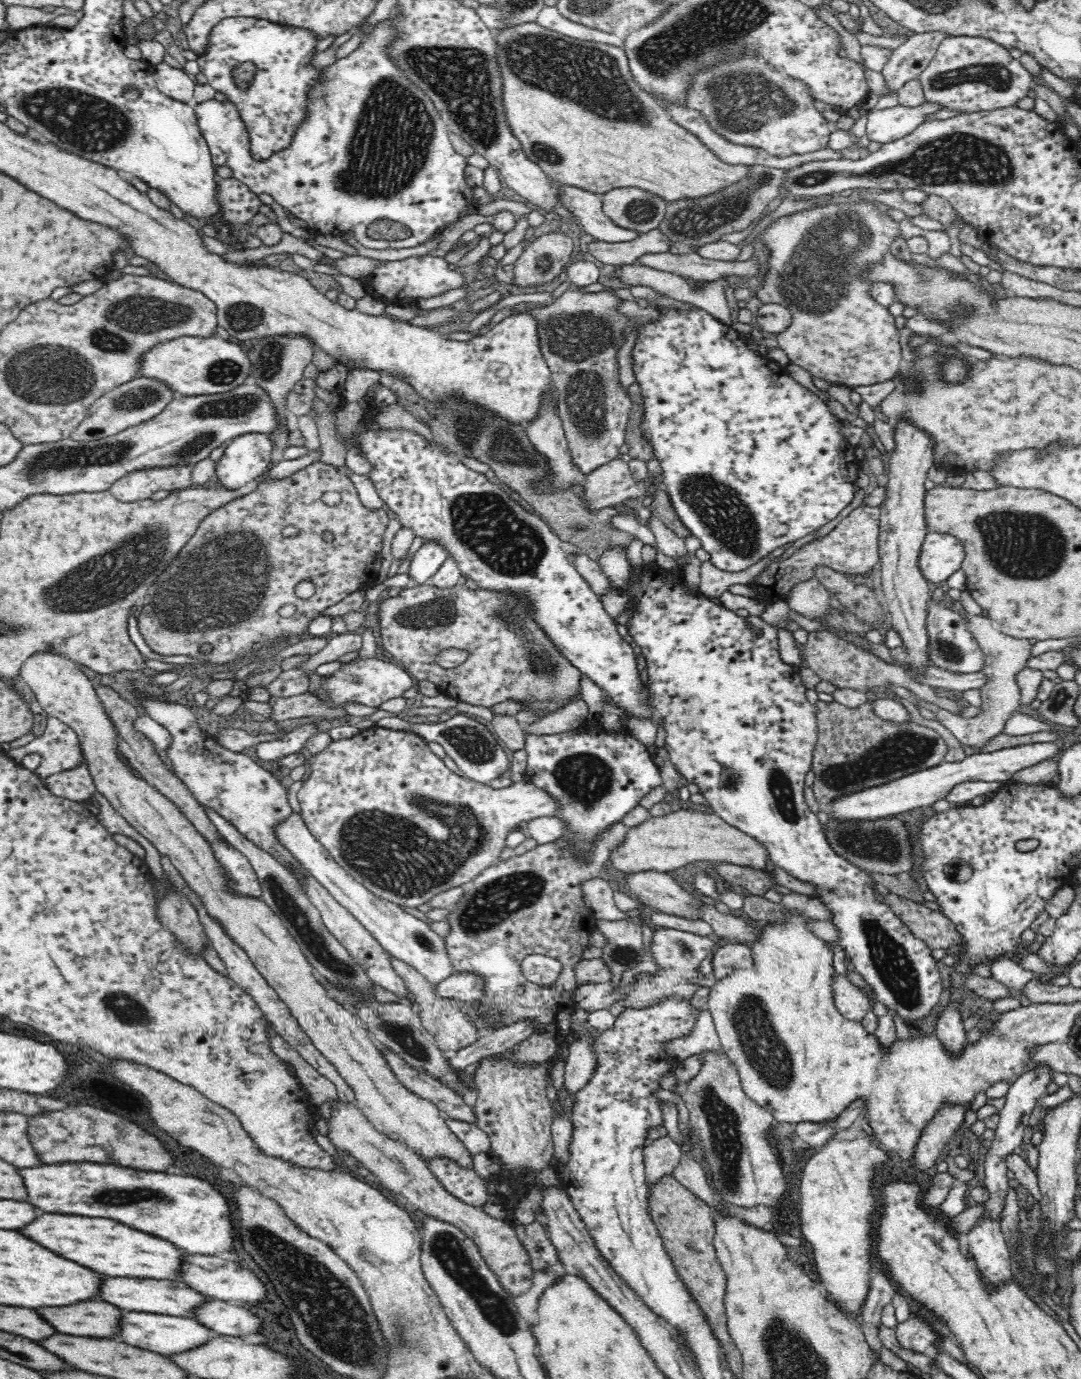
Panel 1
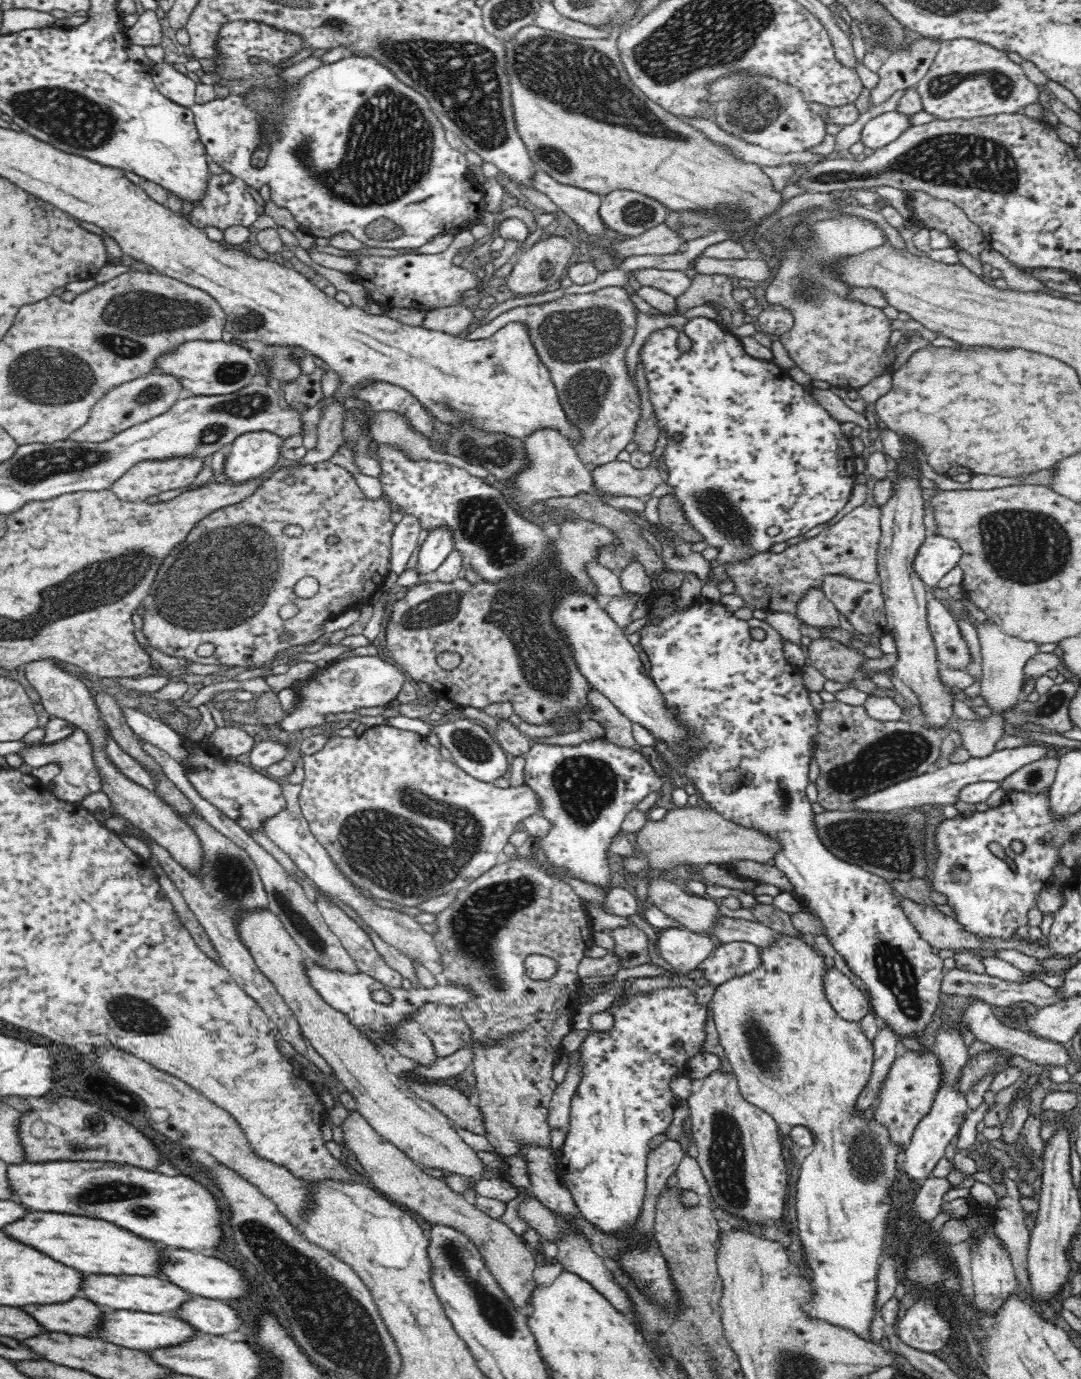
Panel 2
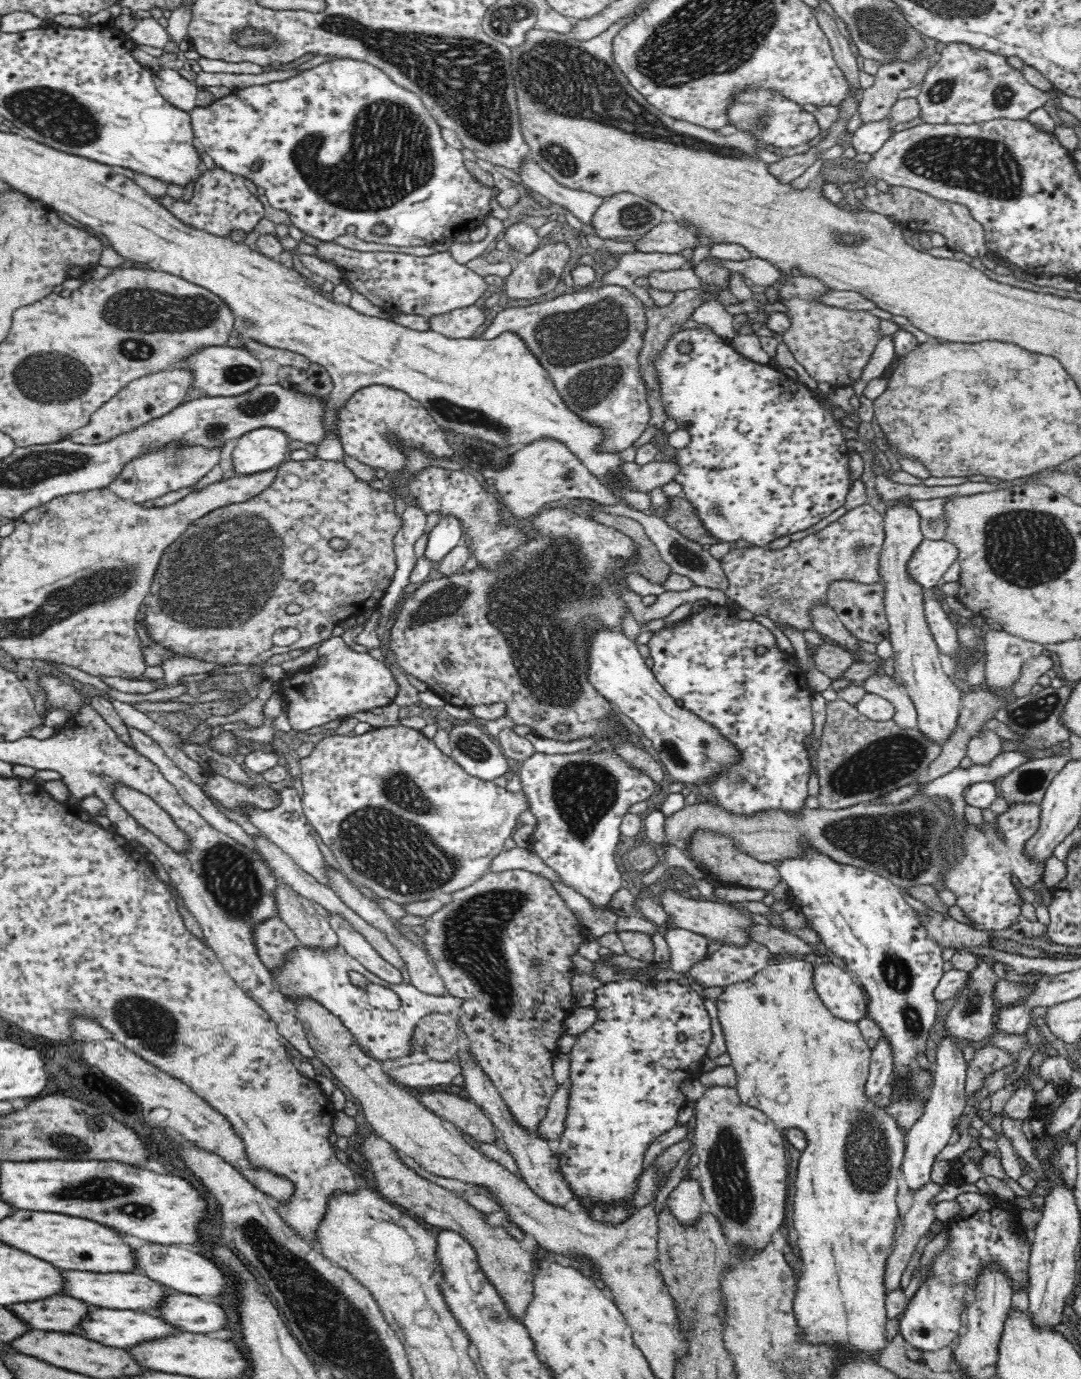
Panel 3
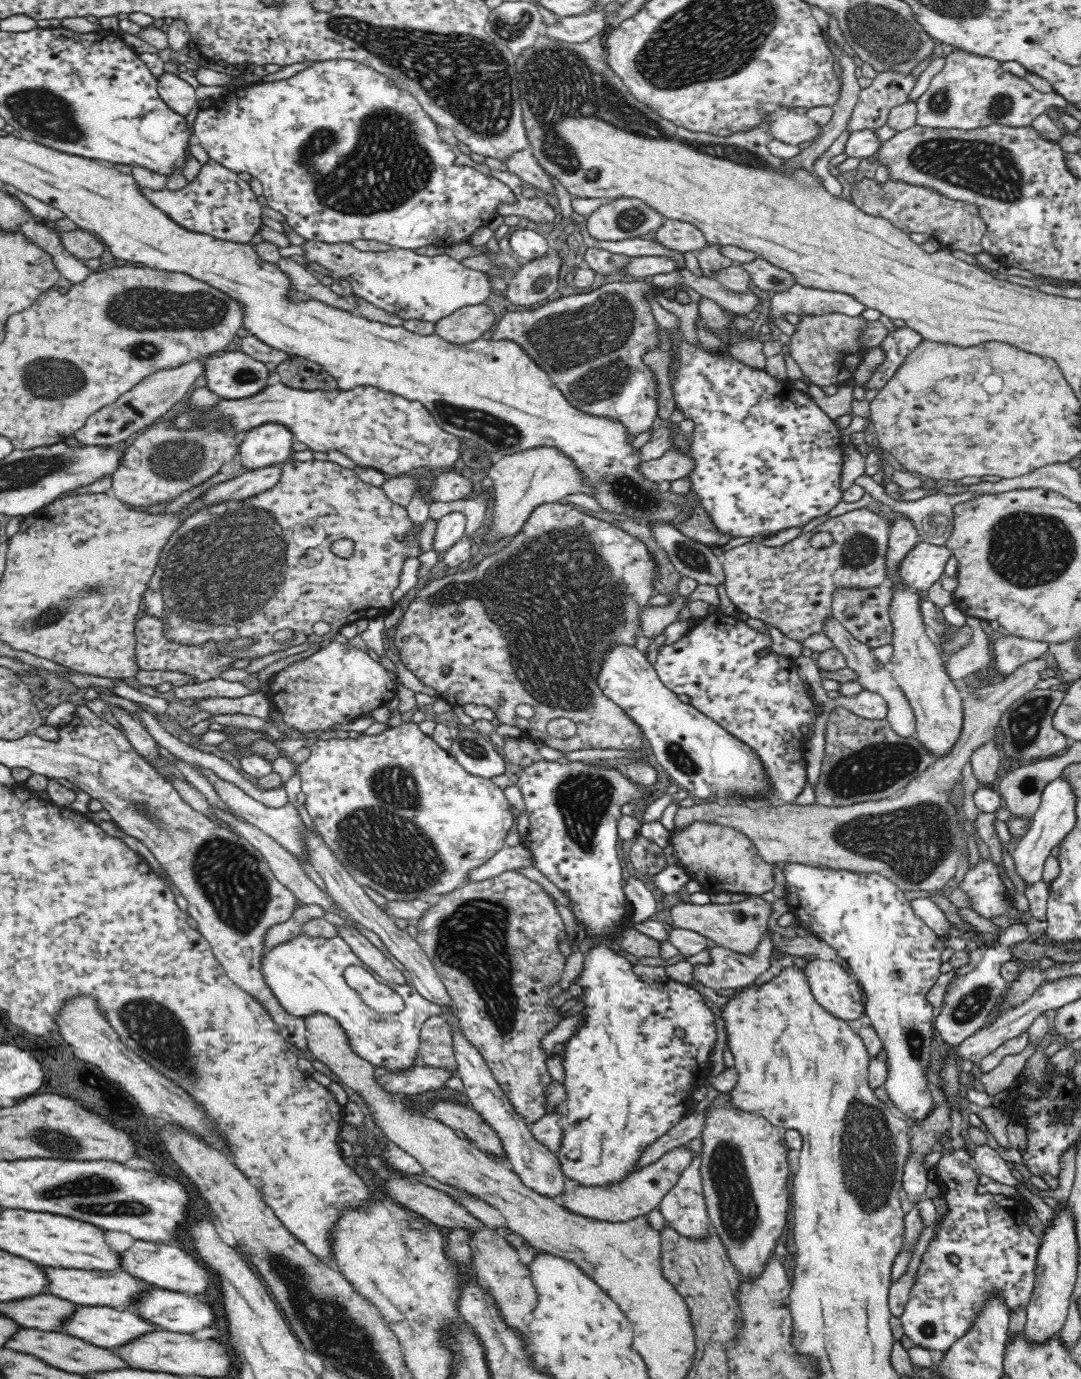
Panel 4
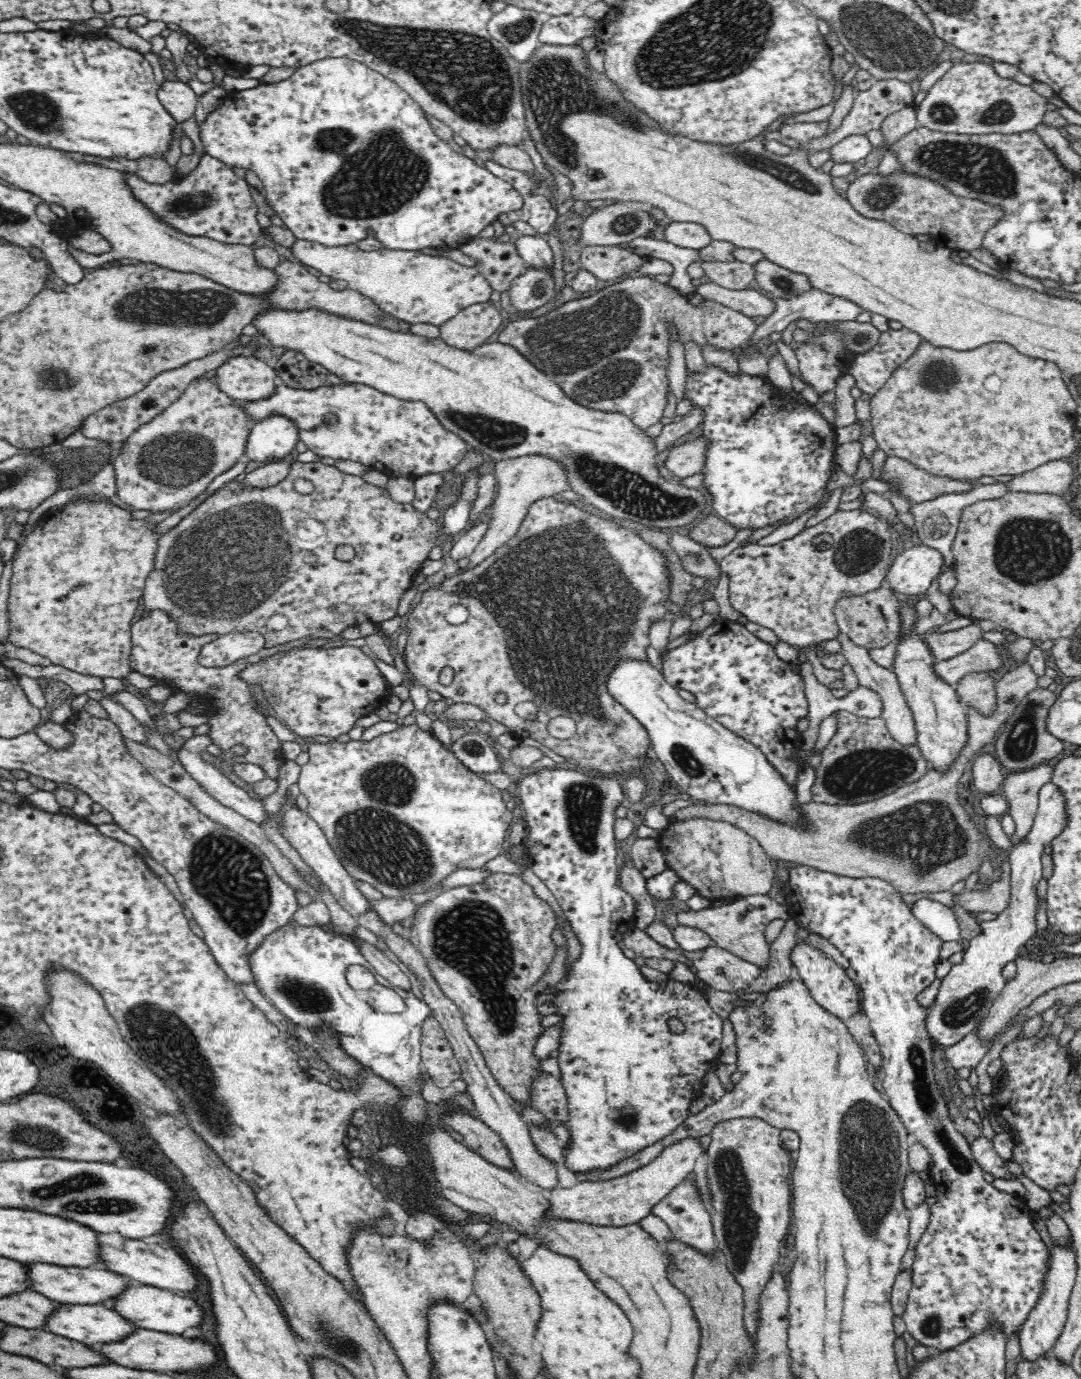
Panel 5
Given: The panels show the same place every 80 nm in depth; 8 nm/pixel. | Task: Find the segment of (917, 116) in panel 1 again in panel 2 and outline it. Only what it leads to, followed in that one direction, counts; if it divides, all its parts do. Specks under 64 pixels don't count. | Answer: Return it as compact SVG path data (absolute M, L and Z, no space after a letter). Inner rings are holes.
M897 109L881 113L865 124L861 141L868 148L880 149L887 146L912 126L910 118L913 115L898 112Z

